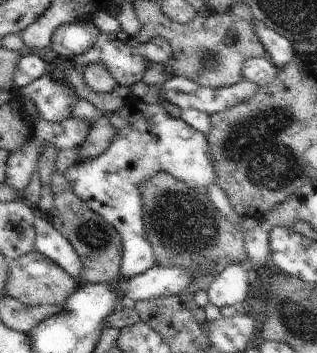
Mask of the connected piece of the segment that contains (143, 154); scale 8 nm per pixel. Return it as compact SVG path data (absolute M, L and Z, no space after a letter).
M131 95L120 109L107 116L116 129L116 135L110 146L92 161L87 161L84 167L73 165L66 174L66 181L73 193L76 193L76 196L80 197L89 209L98 213L103 220L117 230L117 233L120 233L122 262L118 277L131 279L156 265L154 249L147 241L145 234L140 183L148 180L149 176L166 171L189 187L205 191L207 185L216 183L217 174L206 135L185 123L183 118L169 116L162 105L148 104Z

